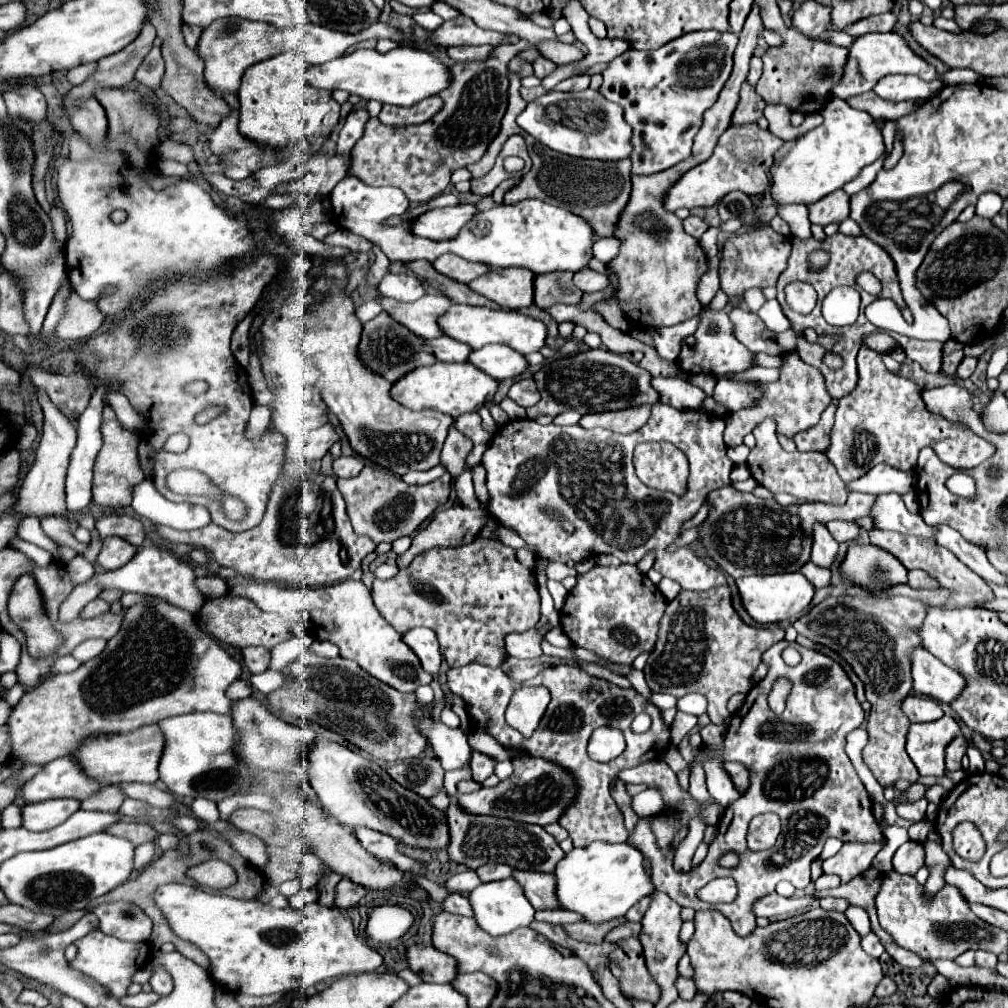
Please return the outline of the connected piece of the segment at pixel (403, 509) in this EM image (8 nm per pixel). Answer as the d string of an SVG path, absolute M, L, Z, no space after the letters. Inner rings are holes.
M367 464L355 478L337 478L339 492L347 502L347 514L351 518L353 530L359 536L371 538L375 544L379 542L393 542L403 536L411 536L441 504L445 504L451 496L451 474L423 484L423 486L409 486L401 480L401 476L377 466Z

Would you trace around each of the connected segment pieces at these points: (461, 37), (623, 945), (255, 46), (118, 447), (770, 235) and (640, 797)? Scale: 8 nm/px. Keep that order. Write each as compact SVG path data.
M459 14L453 20L443 22L443 26L439 30L435 30L433 38L431 38L431 42L441 48L459 46L459 44L501 46L501 44L517 44L517 40L519 38L513 34L483 30L473 20L469 20L469 16L463 16L463 14Z
M625 938L617 942L617 948L609 958L609 968L619 980L623 992L647 1002L659 1000L661 988L645 968L641 944L637 938Z
M225 18L225 20L215 20L209 24L209 28L203 30L197 54L205 62L205 80L207 84L221 96L225 92L235 92L239 90L241 76L243 72L265 60L277 56L281 50L269 42L269 36L275 32L273 26L265 22L249 22L245 18Z
M105 408L105 422L101 426L103 432L103 448L95 460L95 476L93 476L93 502L97 502L99 506L107 506L107 508L119 508L119 506L129 506L129 488L133 488L133 484L141 482L145 478L145 474L141 472L139 466L139 456L137 456L137 446L139 446L139 436L131 430L125 430L113 408Z
M759 226L739 236L731 236L721 250L721 288L727 296L741 296L749 288L775 286L779 274L787 268L791 254L791 238L781 236L771 226Z
M645 790L633 798L633 810L637 816L653 816L661 812L661 792Z

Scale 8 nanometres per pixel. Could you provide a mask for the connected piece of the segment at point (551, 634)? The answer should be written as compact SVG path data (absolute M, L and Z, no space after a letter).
M554 628L547 632L545 639L552 645L557 647L568 647L571 645L570 639L565 635L563 630L559 628Z

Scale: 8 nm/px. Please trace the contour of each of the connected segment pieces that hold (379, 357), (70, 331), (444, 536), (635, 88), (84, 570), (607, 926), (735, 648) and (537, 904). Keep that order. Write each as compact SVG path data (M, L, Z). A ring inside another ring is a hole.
M381 312L379 316L375 316L373 320L363 324L357 358L365 364L365 368L385 376L385 380L389 380L391 384L395 384L401 376L405 376L407 372L411 372L419 366L429 366L429 364L437 362L437 358L429 352L427 340L413 336L413 332L409 332L409 328L405 328L403 324L397 324L397 320L393 320L387 312Z
M75 292L65 302L65 318L57 324L57 336L61 340L83 340L95 334L103 324L103 314L93 300L81 300Z
M465 506L437 511L425 528L415 532L411 548L397 558L397 566L407 568L417 554L431 548L457 548L473 542L483 522L485 518L481 510L469 510Z
M697 30L657 50L629 48L607 66L599 92L625 110L625 120L633 128L633 174L663 172L689 158L703 112L715 104L733 70L735 46L733 32Z
M75 556L75 558L67 564L65 570L69 572L69 578L71 578L71 584L73 584L73 586L83 584L85 580L89 580L89 576L95 574L93 564L89 564L83 556Z
M617 918L617 920L609 920L605 924L589 924L589 922L577 922L577 924L563 924L563 930L569 932L569 936L573 940L581 940L581 942L601 942L603 936L617 924L625 924L625 918Z
M721 586L721 588L711 588L707 592L689 592L683 590L675 600L667 604L665 616L661 620L659 628L659 638L655 644L655 650L651 652L647 666L645 666L645 680L647 686L655 692L665 692L673 694L675 698L681 698L689 692L699 692L707 698L707 713L713 724L727 724L729 722L729 710L727 702L733 694L739 692L749 692L751 688L751 674L755 668L761 664L761 654L771 648L775 642L779 642L785 636L783 628L751 628L747 626L739 614L735 612L731 604L731 588Z
M515 870L515 878L523 886L525 896L529 898L535 910L561 910L561 904L557 904L555 896L557 886L553 874Z

